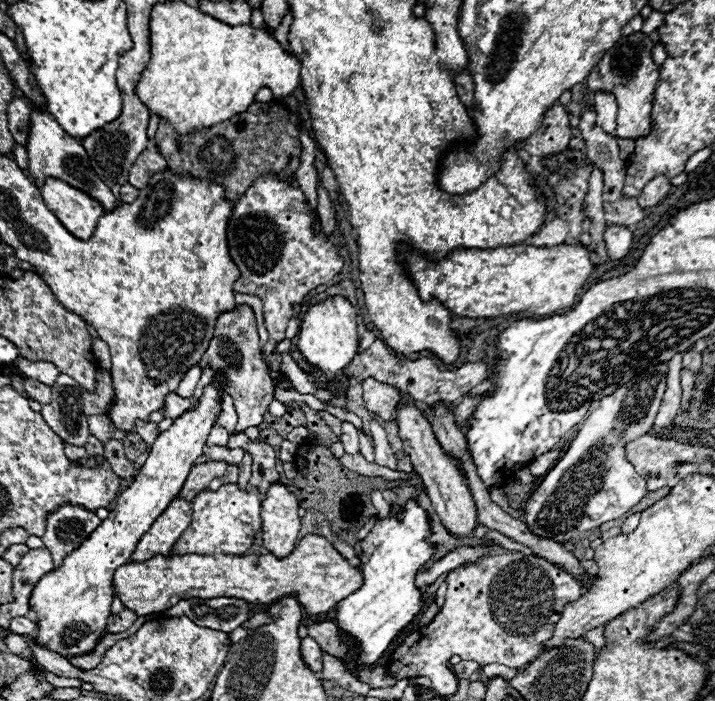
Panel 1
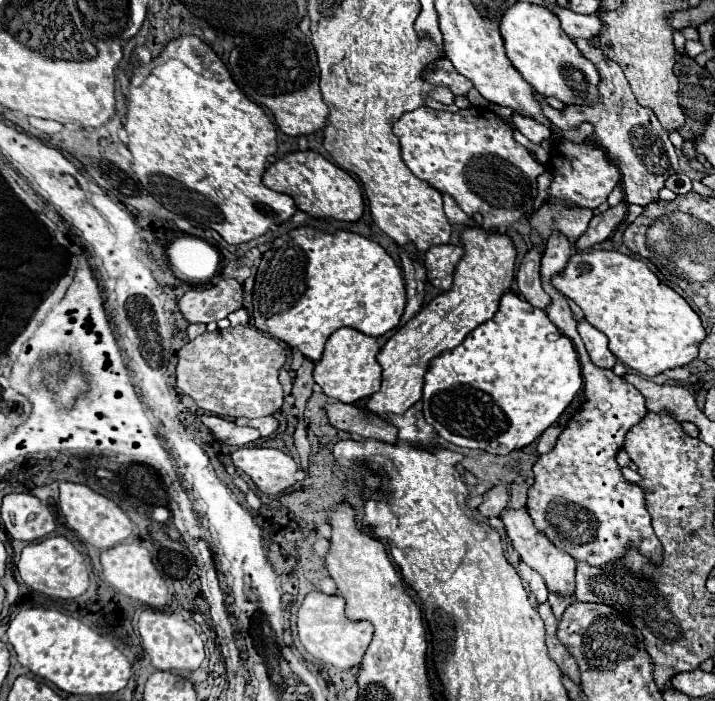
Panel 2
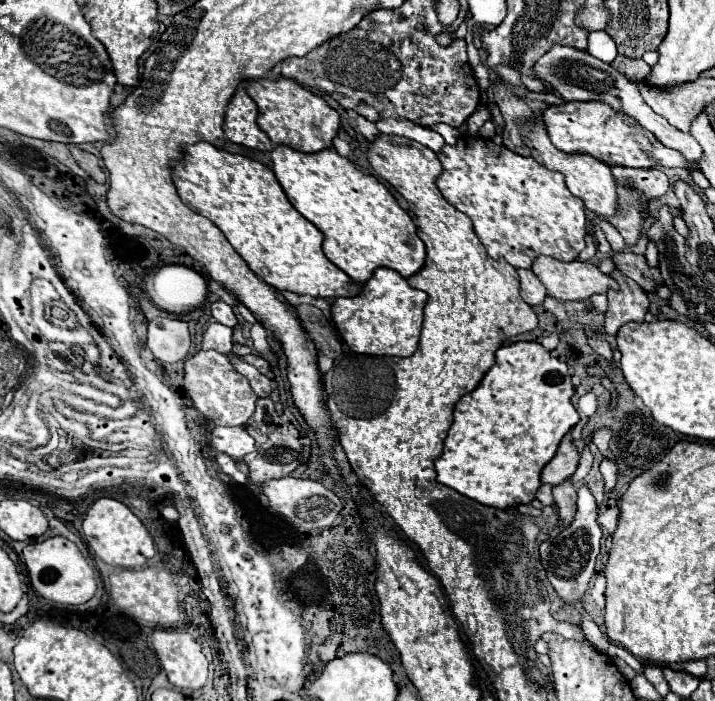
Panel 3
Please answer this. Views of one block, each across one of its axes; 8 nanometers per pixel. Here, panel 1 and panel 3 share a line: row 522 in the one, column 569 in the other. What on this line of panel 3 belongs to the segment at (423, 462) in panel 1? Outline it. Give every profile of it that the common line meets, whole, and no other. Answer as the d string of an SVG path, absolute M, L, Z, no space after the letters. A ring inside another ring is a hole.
M562 440L556 456L546 464L546 468L540 474L542 484L556 486L556 484L562 484L564 480L568 480L578 466L578 458L580 456L578 456L578 450L576 450L574 442Z

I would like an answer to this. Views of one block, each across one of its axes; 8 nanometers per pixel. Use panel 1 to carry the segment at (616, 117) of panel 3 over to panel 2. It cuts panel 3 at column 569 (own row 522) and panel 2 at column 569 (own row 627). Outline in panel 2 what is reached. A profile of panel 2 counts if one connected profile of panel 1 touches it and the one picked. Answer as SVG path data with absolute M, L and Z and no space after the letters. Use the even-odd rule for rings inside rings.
M516 2L506 10L500 22L500 34L506 44L510 62L520 70L526 82L542 96L554 96L566 106L594 106L600 102L600 74L594 64L584 58L576 44L560 28L560 20L544 6Z

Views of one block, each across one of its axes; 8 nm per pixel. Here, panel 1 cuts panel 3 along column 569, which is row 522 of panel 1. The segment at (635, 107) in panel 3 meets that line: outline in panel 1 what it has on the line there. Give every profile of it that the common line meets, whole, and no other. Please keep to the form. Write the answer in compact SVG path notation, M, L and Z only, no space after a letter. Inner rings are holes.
M60 506L58 510L54 510L48 516L42 542L52 552L52 560L56 568L60 568L62 560L72 550L76 550L98 526L100 526L100 518L86 508Z

